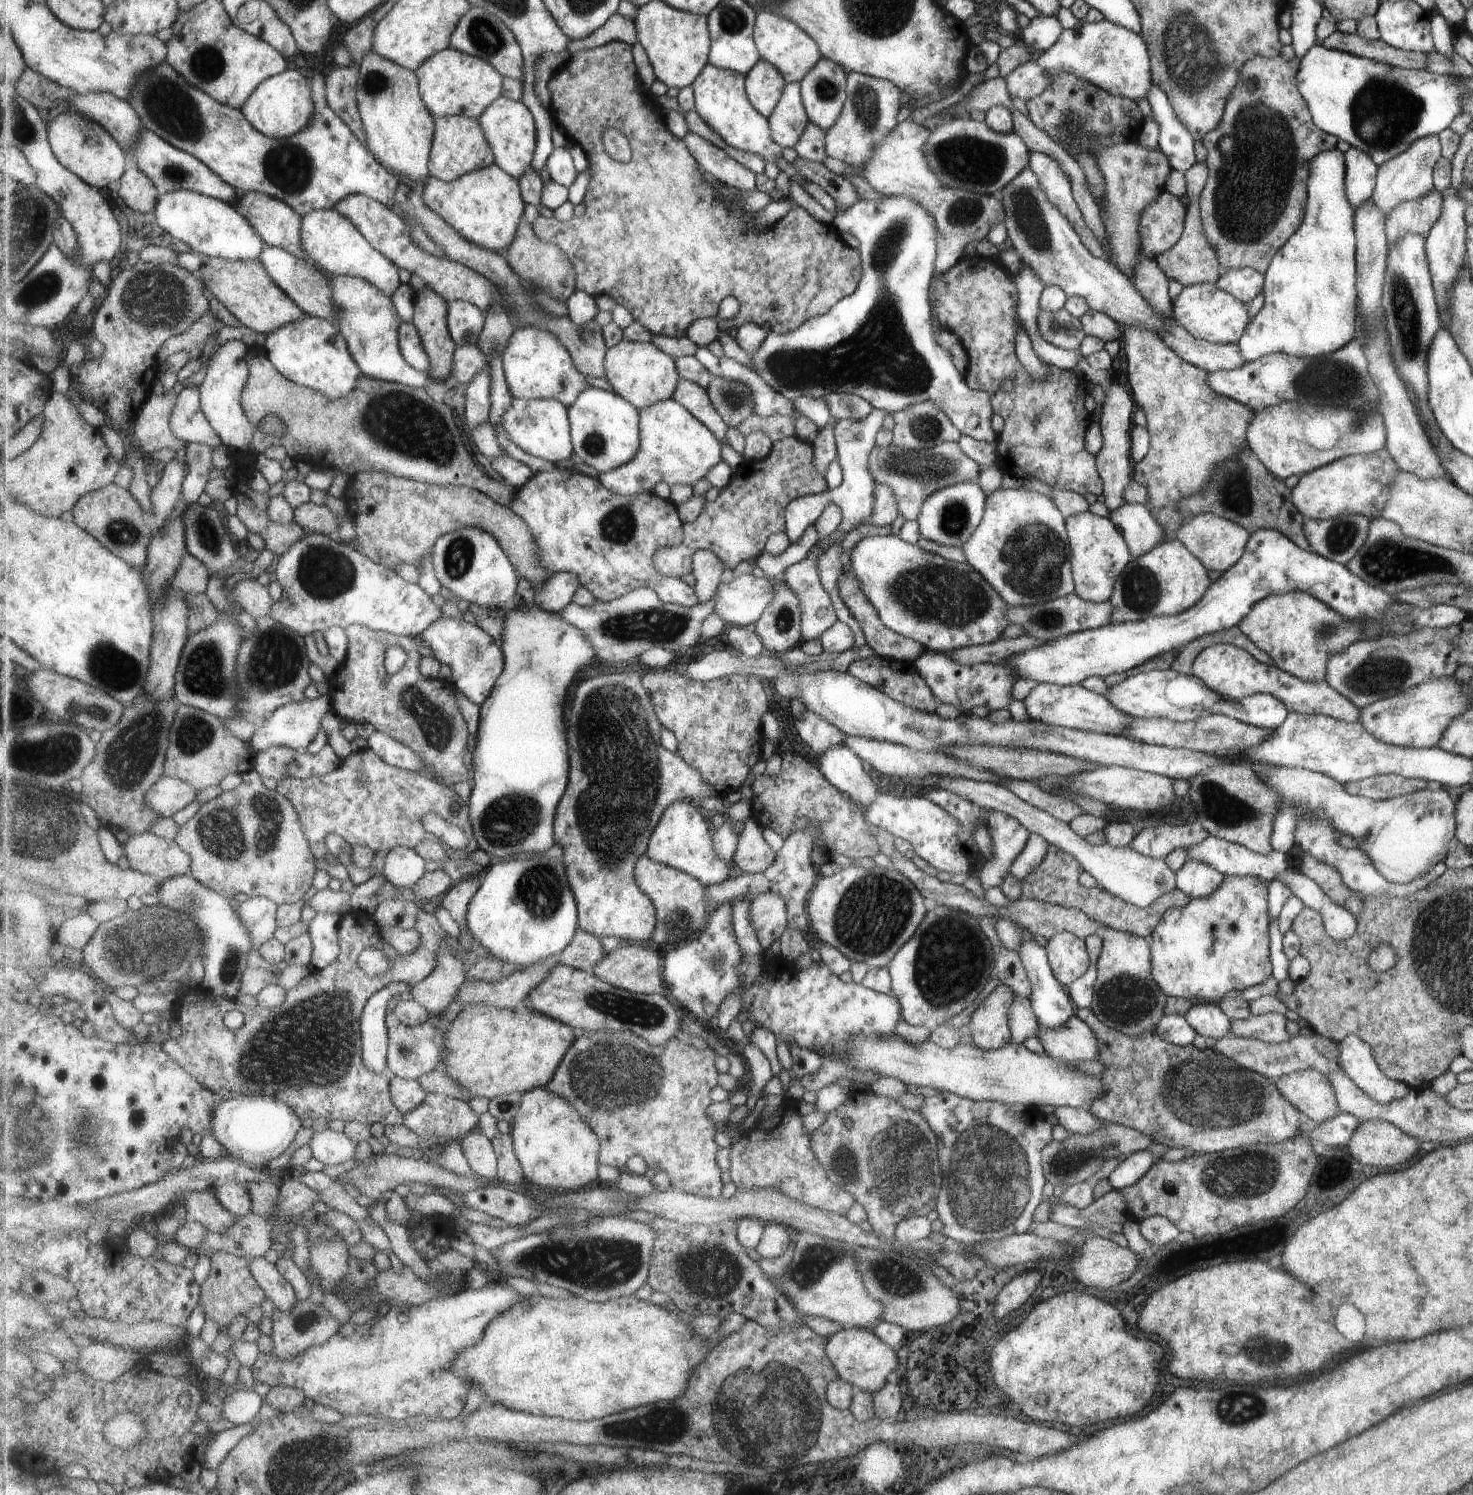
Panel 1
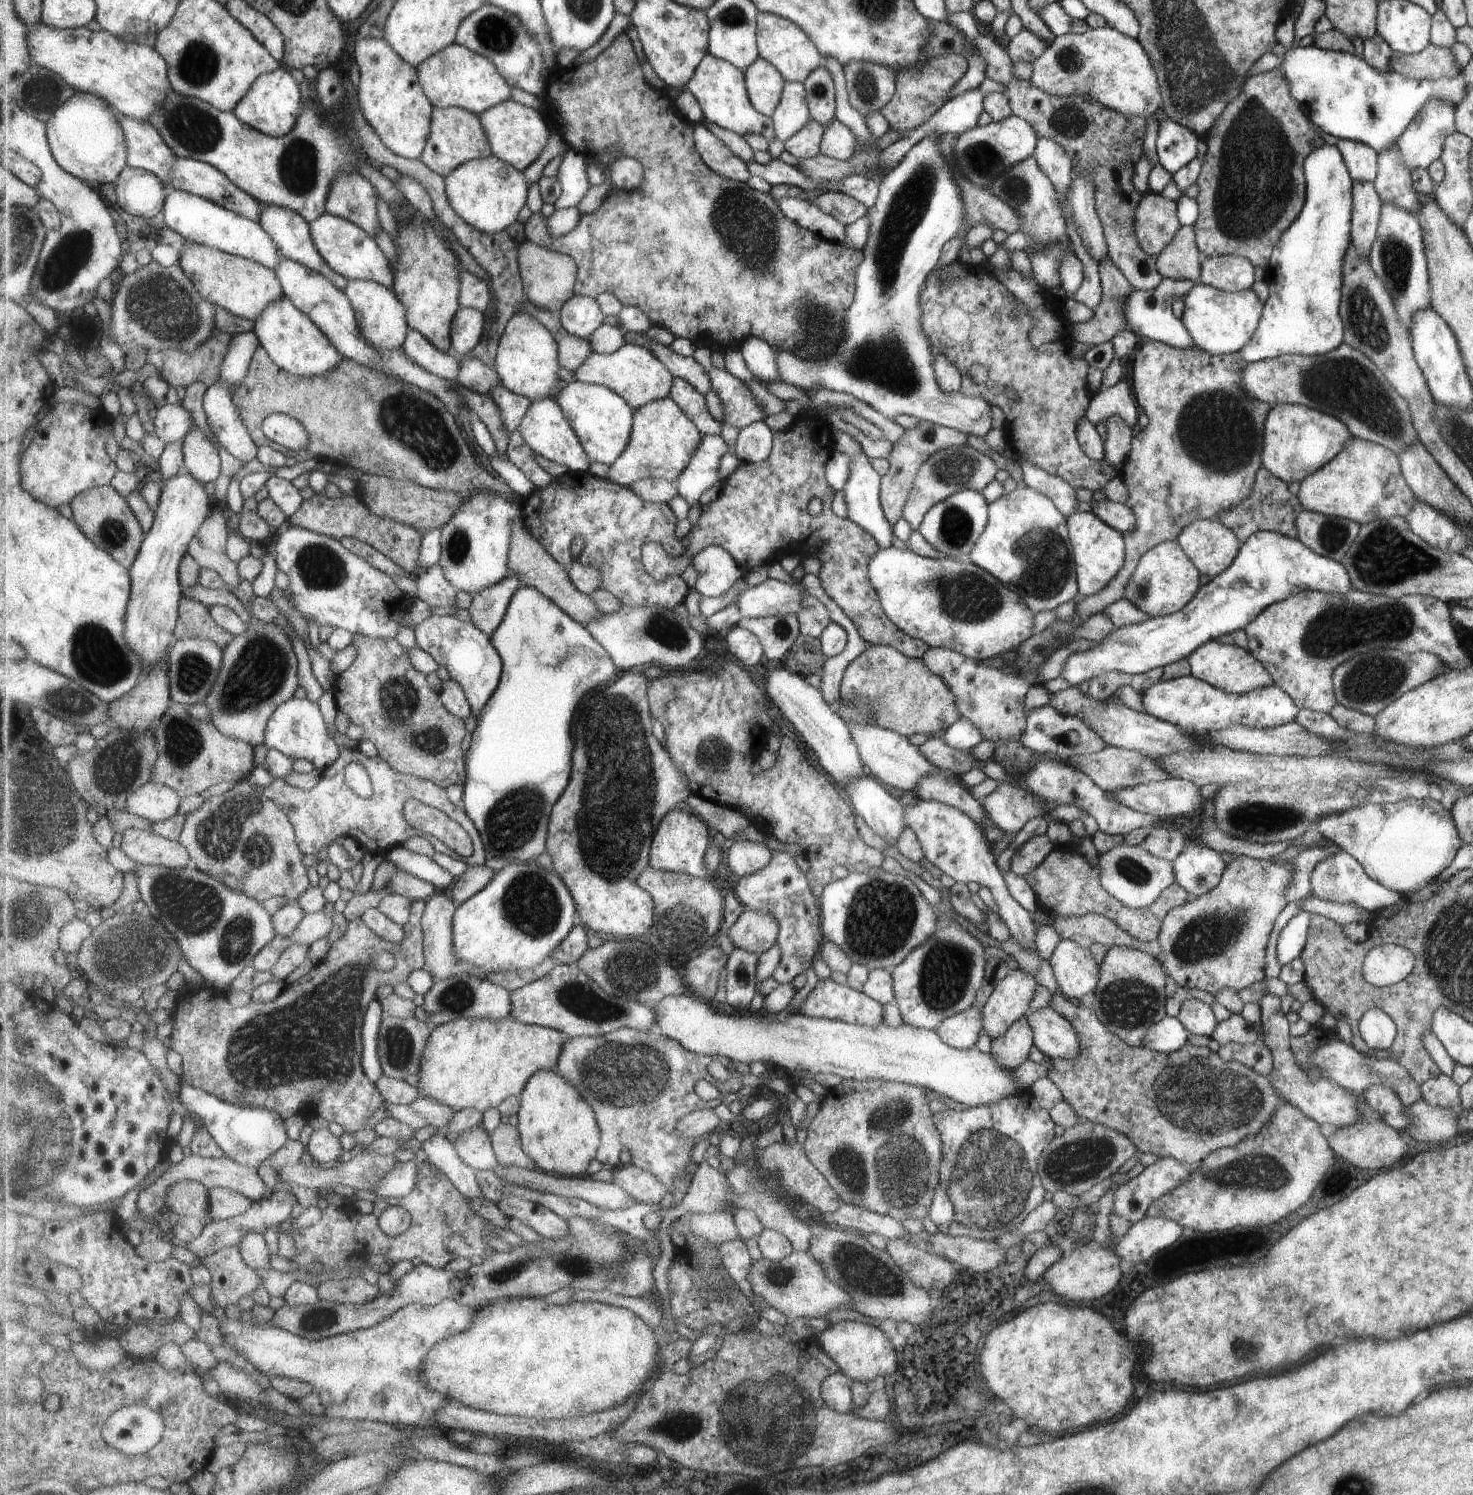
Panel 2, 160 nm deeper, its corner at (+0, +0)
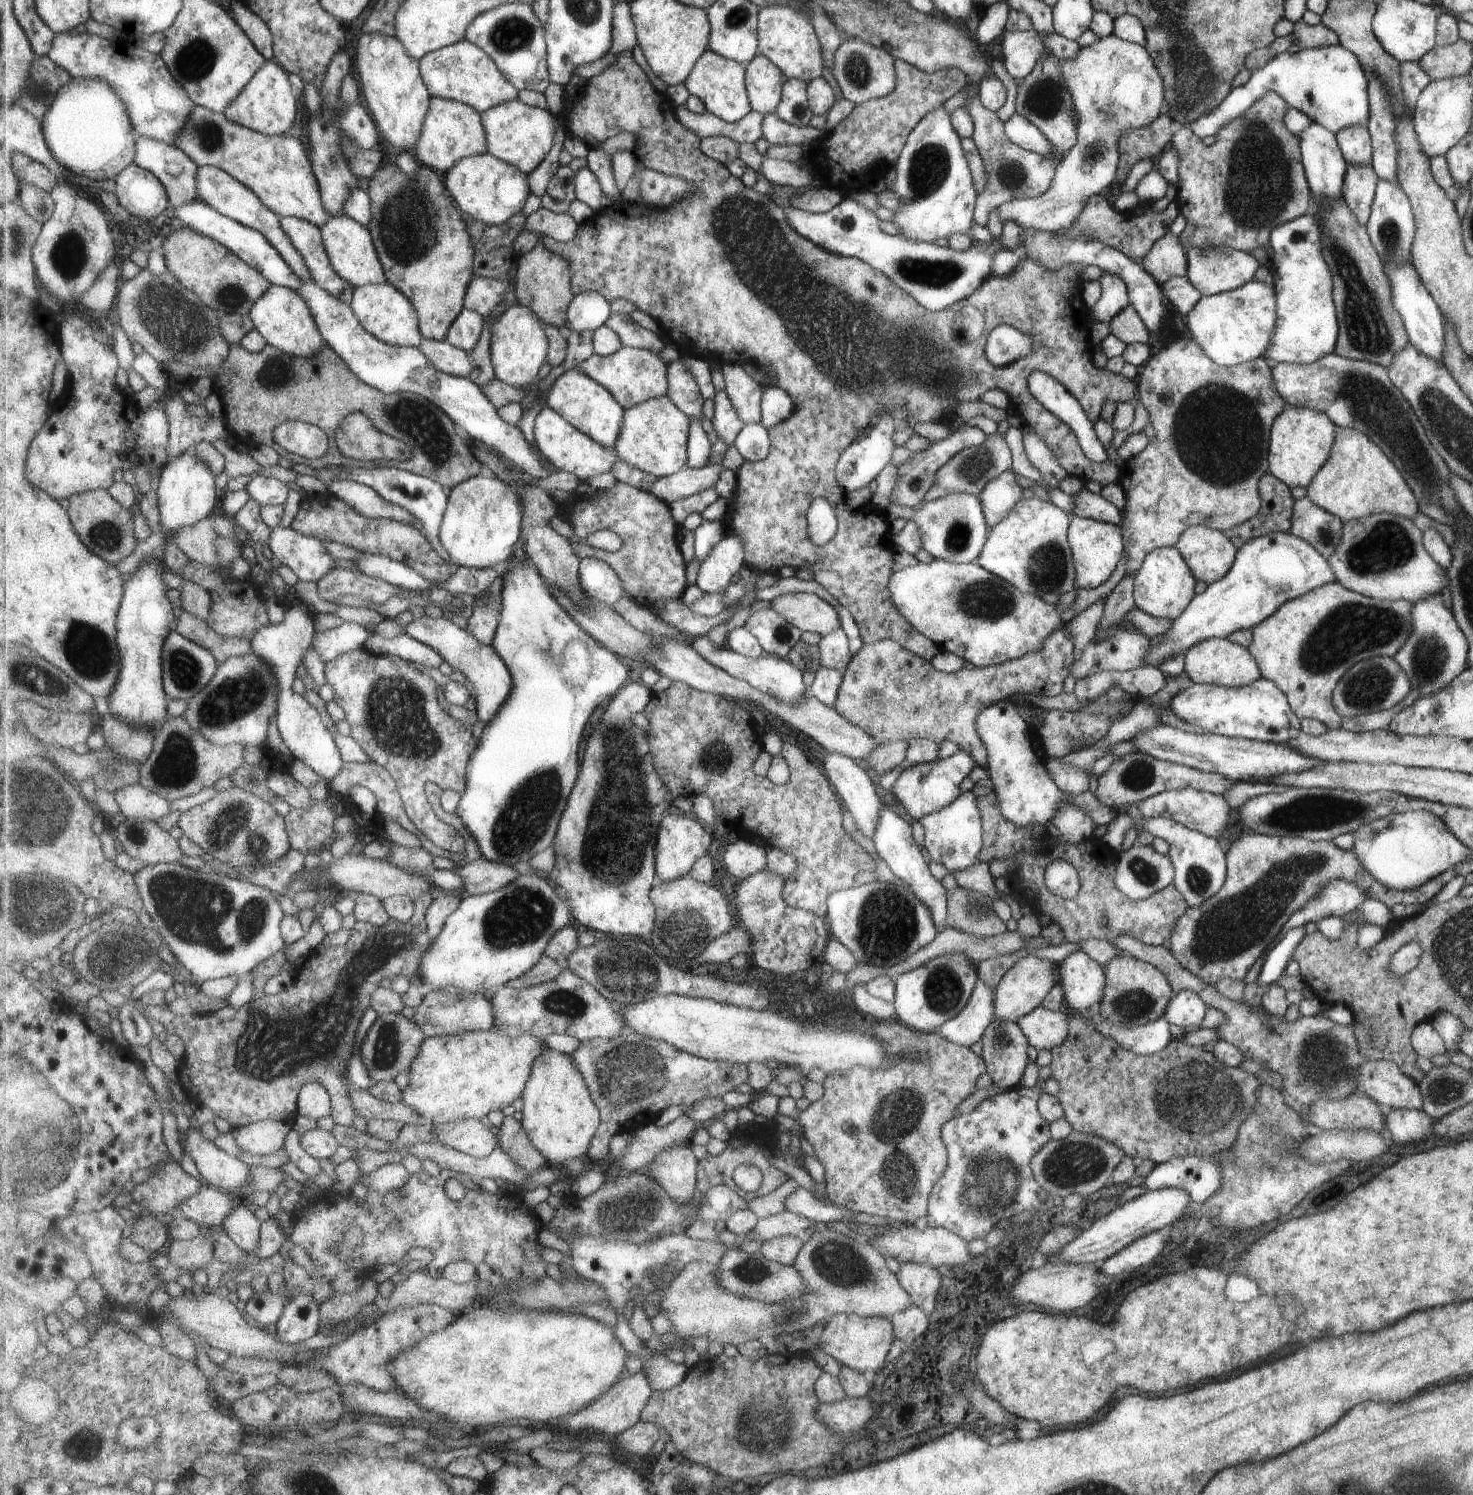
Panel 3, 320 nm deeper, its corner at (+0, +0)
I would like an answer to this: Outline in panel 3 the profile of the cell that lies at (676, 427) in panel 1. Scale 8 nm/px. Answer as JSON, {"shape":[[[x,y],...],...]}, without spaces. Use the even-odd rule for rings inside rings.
{"shape":[[[668,394],[646,400],[624,412],[616,451],[628,462],[658,477],[666,477],[688,468],[688,446],[692,418],[685,414]]]}

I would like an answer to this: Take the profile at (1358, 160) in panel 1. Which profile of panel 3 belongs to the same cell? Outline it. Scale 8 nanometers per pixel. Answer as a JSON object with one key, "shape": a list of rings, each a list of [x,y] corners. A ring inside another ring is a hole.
{"shape":[[[1365,125],[1341,127],[1335,135],[1347,163],[1370,164],[1372,141]]]}

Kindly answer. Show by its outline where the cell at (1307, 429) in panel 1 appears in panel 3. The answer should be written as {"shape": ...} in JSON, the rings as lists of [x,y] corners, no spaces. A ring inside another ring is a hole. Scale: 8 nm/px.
{"shape":[[[1285,406],[1271,426],[1268,442],[1268,472],[1290,488],[1306,488],[1331,454],[1336,425],[1325,413],[1307,407]]]}

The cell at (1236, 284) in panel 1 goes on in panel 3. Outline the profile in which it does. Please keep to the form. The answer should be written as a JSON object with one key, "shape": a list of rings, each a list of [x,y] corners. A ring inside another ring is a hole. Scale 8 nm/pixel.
{"shape":[[[1217,245],[1211,248],[1190,248],[1187,250],[1187,270],[1184,276],[1201,296],[1213,296],[1217,293],[1239,288],[1253,278],[1255,270],[1259,268],[1257,259],[1251,253]]]}

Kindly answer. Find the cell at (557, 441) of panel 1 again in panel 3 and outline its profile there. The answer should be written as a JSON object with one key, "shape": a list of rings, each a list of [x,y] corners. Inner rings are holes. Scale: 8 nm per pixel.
{"shape":[[[545,406],[536,417],[534,436],[540,452],[557,470],[572,472],[579,480],[588,480],[597,475],[611,473],[618,461],[621,462],[615,447],[608,447],[598,440],[593,440],[592,436],[565,420],[561,413],[549,406]]]}

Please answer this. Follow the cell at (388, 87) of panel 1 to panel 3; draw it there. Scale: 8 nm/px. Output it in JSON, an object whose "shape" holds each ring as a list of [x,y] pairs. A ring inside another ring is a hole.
{"shape":[[[364,33],[359,38],[356,68],[367,109],[372,112],[383,136],[383,144],[414,154],[433,97],[425,84],[420,60],[412,57],[397,37],[383,33]]]}

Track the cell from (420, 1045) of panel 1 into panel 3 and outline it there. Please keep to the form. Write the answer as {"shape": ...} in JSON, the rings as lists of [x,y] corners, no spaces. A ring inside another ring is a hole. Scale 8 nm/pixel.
{"shape":[[[391,1013],[379,1015],[376,1023],[369,1029],[361,1049],[371,1080],[374,1083],[393,1081],[401,1072],[410,1071],[426,1037],[413,1018]]]}

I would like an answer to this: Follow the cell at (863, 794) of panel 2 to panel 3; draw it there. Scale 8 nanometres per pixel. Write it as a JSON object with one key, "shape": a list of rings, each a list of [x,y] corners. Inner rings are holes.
{"shape":[[[883,807],[879,810],[878,823],[874,827],[874,835],[871,838],[872,845],[875,847],[876,854],[879,859],[883,859],[889,870],[901,878],[905,885],[927,908],[929,916],[932,916],[933,924],[936,925],[937,932],[945,928],[947,916],[947,901],[945,889],[927,868],[917,844],[911,838],[911,826],[901,820],[895,812],[891,812],[889,808]]]}

